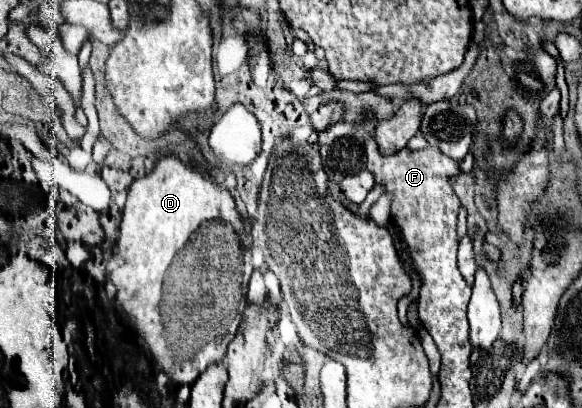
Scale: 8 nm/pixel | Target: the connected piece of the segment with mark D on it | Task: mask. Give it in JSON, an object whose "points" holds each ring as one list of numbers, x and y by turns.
{"points":[[175,156,161,158,149,176,133,180,127,194,119,238,115,244,115,252,123,258,123,264,109,274,105,292,109,298,113,298,115,308,129,318,145,356,157,370,171,376,175,386,191,386,193,380,197,380,197,376,209,368,209,364,223,360,229,342,237,332,237,318,232,320,232,316,225,316,227,320,215,322,211,328,193,328,193,340,187,348,189,354,183,354,183,360,177,360,163,336,159,314,163,276,171,266,171,260,177,256,177,252,181,252,181,248,185,248,185,244,189,244,201,224,217,220,229,226,243,224,229,190,217,186,211,176,201,174,197,168,181,162]]}

